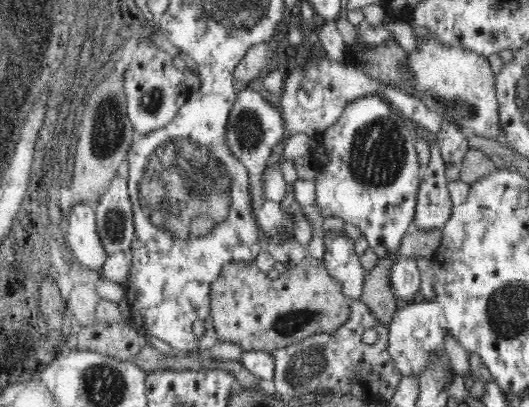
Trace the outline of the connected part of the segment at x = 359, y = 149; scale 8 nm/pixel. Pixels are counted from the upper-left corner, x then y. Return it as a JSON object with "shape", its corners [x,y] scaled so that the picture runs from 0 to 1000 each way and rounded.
{"shape":[[[715,231],[671,241],[650,263],[648,278],[650,280],[639,290],[639,297],[628,305],[628,312],[620,312],[607,329],[609,344],[605,344],[605,364],[595,364],[595,373],[605,373],[605,420],[599,423],[597,442],[594,442],[597,459],[597,501],[603,506],[612,538],[620,536],[620,531],[633,531],[681,565],[684,580],[690,582],[699,609],[707,614],[715,631],[730,631],[735,622],[750,624],[764,577],[781,553],[790,486],[788,472],[792,469],[796,447],[798,413],[790,400],[790,381],[786,378],[786,359],[783,356],[784,337],[788,334],[786,310],[781,300],[766,295],[745,263]]]}

